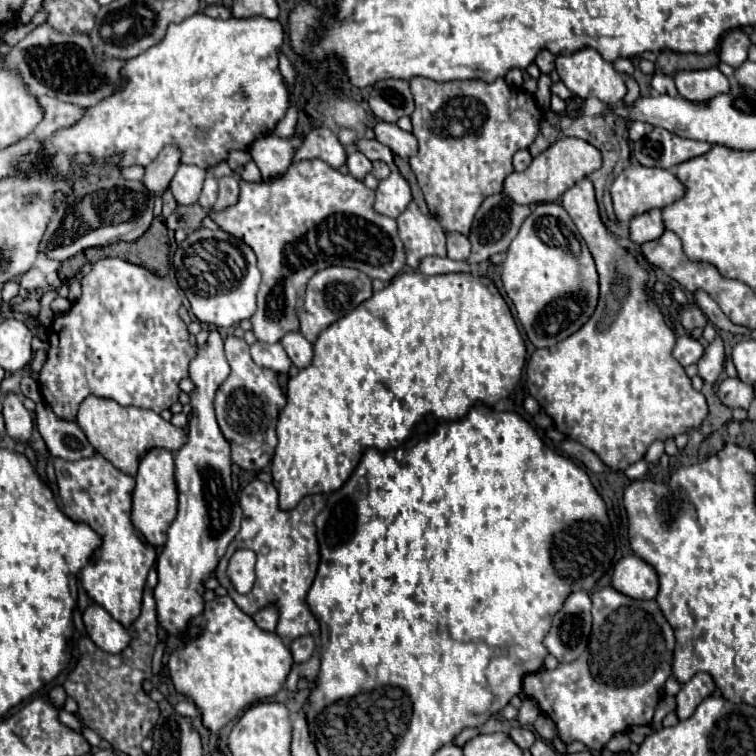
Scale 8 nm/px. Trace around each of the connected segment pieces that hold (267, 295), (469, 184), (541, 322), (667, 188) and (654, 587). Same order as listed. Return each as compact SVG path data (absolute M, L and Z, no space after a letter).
M296 161L288 171L278 179L246 183L240 181L240 199L234 207L224 209L222 213L212 213L212 219L230 235L242 239L250 245L258 257L258 269L262 271L262 283L258 291L258 311L252 315L252 331L258 341L276 343L286 333L298 331L298 305L300 295L306 289L308 279L326 267L350 267L362 271L370 279L390 281L406 265L404 245L398 239L396 221L378 215L374 211L374 191L368 189L362 181L352 175L342 175L336 169L330 169L324 161Z
M414 77L410 79L410 91L416 103L414 113L410 115L412 133L418 139L418 153L410 157L410 167L418 179L418 185L426 197L430 213L440 221L444 231L458 231L462 235L470 235L472 219L482 201L488 195L500 193L506 175L512 169L512 155L518 149L528 147L538 131L540 131L540 109L532 95L520 91L520 105L512 99L512 89L506 85L504 79L494 83L482 81L446 81L436 83L432 79Z
M538 203L532 209L508 247L502 283L528 339L536 347L552 347L564 341L590 319L598 301L598 273L580 231L562 205Z
M636 161L632 165L628 165L612 183L610 187L610 193L612 193L612 201L614 201L614 213L620 221L628 223L632 217L636 215L642 215L654 207L662 209L674 201L678 201L684 193L686 193L686 187L684 183L668 169L650 169L650 167L644 167L644 165L638 165Z
M628 555L618 561L612 573L612 585L634 599L654 599L658 595L658 575L638 555Z

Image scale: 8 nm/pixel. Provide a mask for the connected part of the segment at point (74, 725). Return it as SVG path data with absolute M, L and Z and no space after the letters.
M61 710L59 713L59 720L64 725L70 727L72 730L81 733L82 723L74 714L68 713L65 710Z

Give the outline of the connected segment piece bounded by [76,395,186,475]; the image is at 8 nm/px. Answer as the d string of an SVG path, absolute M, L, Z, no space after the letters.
M88 395L76 415L76 423L86 433L88 441L94 445L94 449L106 457L116 469L136 475L140 459L146 455L146 451L154 447L164 447L176 453L186 443L184 429L174 427L170 421L164 421L158 413L152 409L138 409L138 407L122 407L112 399Z

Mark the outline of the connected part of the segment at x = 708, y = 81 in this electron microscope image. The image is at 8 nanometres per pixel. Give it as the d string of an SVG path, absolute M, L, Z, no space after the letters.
M718 67L702 71L678 71L674 75L674 83L678 93L688 101L706 101L706 97L716 97L718 93L730 91L730 83Z

